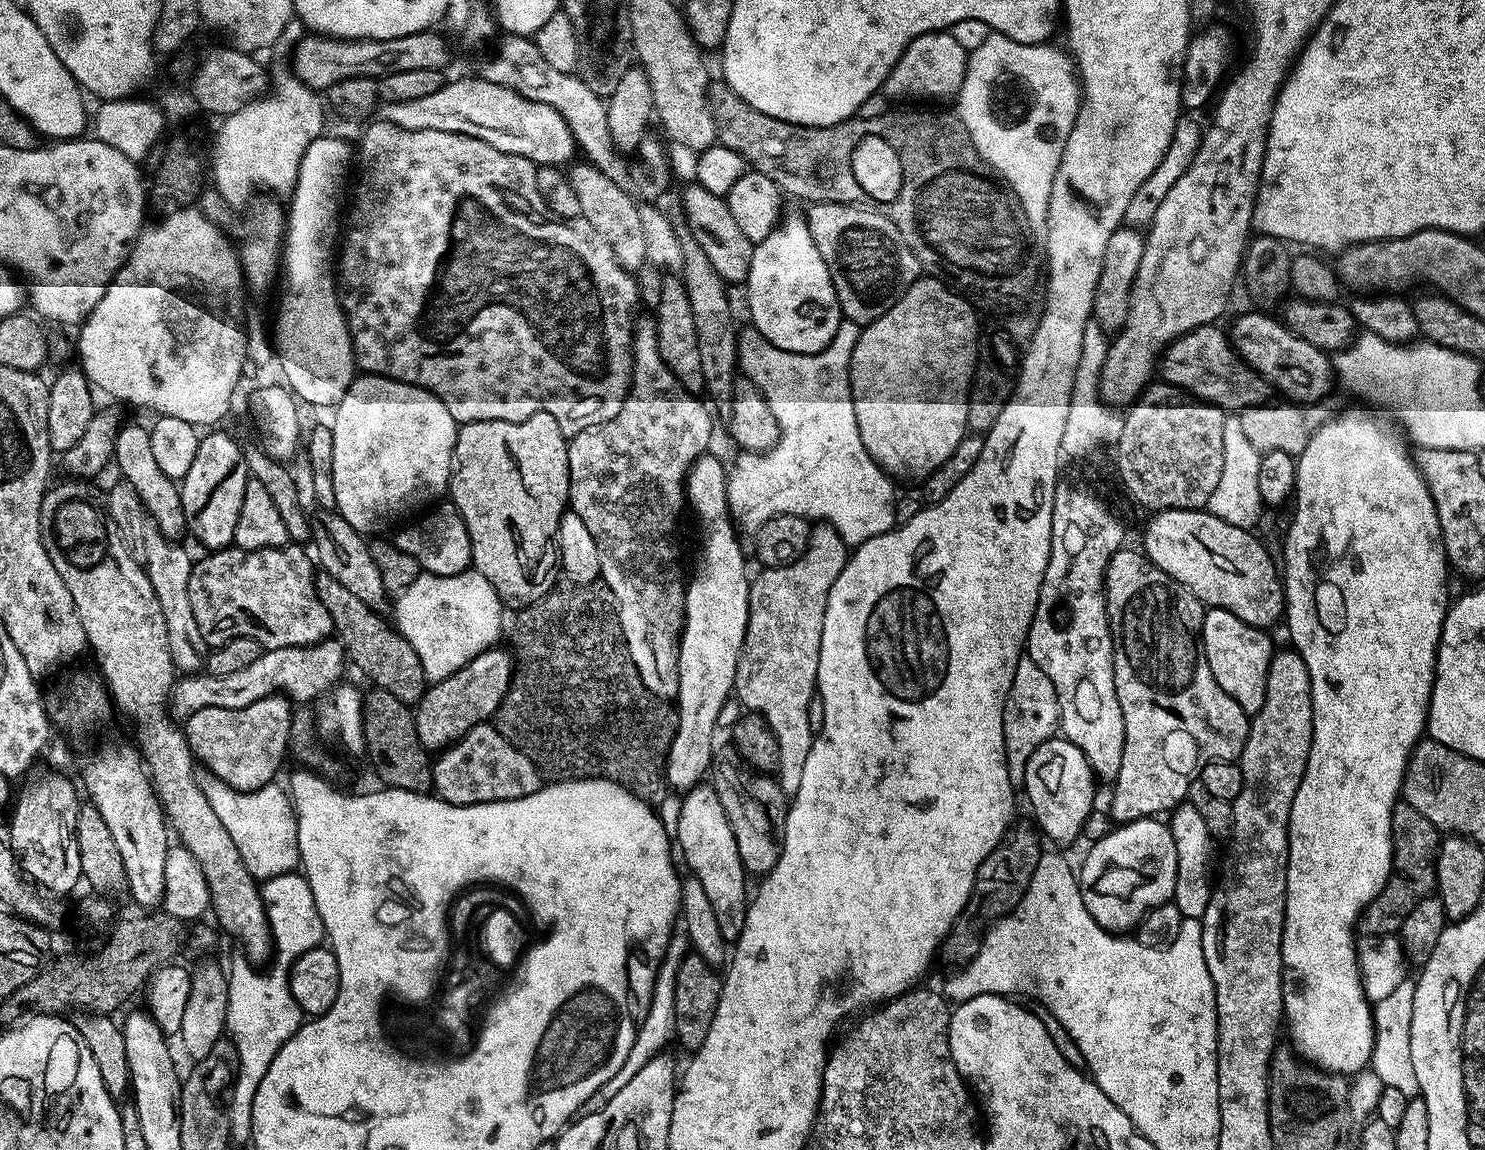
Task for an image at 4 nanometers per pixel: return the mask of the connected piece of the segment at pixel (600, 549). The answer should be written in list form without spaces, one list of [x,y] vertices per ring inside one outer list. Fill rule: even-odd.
[[[651,315],[644,316],[635,321],[632,329],[632,371],[628,394],[622,402],[622,410],[614,414],[606,422],[598,426],[590,426],[579,432],[577,436],[567,441],[568,446],[568,504],[571,511],[586,522],[586,530],[590,530],[590,538],[594,538],[596,555],[600,557],[599,579],[604,580],[603,587],[610,593],[614,601],[616,616],[620,620],[620,629],[624,635],[624,644],[628,648],[628,656],[632,664],[638,670],[646,690],[654,696],[661,698],[675,697],[678,690],[678,654],[680,653],[680,633],[684,630],[684,594],[686,591],[685,577],[680,577],[680,564],[676,561],[676,523],[680,520],[680,511],[686,508],[686,477],[688,469],[699,456],[709,451],[708,443],[712,440],[712,416],[708,413],[709,405],[703,404],[700,398],[693,393],[687,392],[680,383],[676,381],[670,369],[659,356],[658,338],[656,337],[656,322]]]

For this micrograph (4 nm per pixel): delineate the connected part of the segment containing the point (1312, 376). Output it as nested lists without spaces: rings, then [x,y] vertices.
[[[1267,311],[1244,312],[1232,324],[1230,339],[1232,347],[1255,370],[1264,377],[1273,389],[1281,392],[1281,397],[1301,405],[1309,406],[1320,400],[1328,392],[1334,381],[1334,369],[1329,357],[1310,342],[1298,338],[1290,329],[1284,327],[1279,319],[1267,316]]]

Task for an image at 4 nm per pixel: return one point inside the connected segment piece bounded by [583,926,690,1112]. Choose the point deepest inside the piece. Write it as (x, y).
(657, 1027)

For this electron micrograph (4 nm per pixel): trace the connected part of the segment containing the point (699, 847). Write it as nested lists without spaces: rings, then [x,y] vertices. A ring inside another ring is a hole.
[[[701,782],[683,793],[680,813],[676,816],[676,832],[674,828],[674,844],[684,855],[688,863],[688,872],[696,876],[706,890],[707,901],[710,902],[714,916],[718,920],[718,928],[726,942],[734,942],[740,936],[744,919],[748,913],[750,899],[744,864],[740,861],[738,848],[734,842],[734,830],[730,830],[730,822],[711,783]]]

